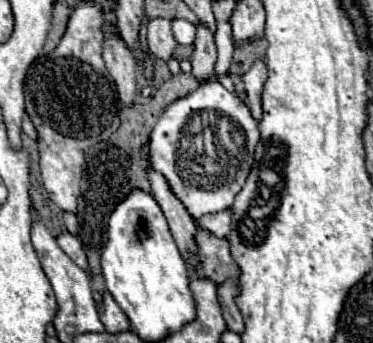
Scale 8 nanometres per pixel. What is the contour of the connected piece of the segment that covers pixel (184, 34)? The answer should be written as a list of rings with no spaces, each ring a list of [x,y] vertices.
[[[172,20],[172,34],[182,46],[192,46],[196,42],[196,26],[188,20]]]

